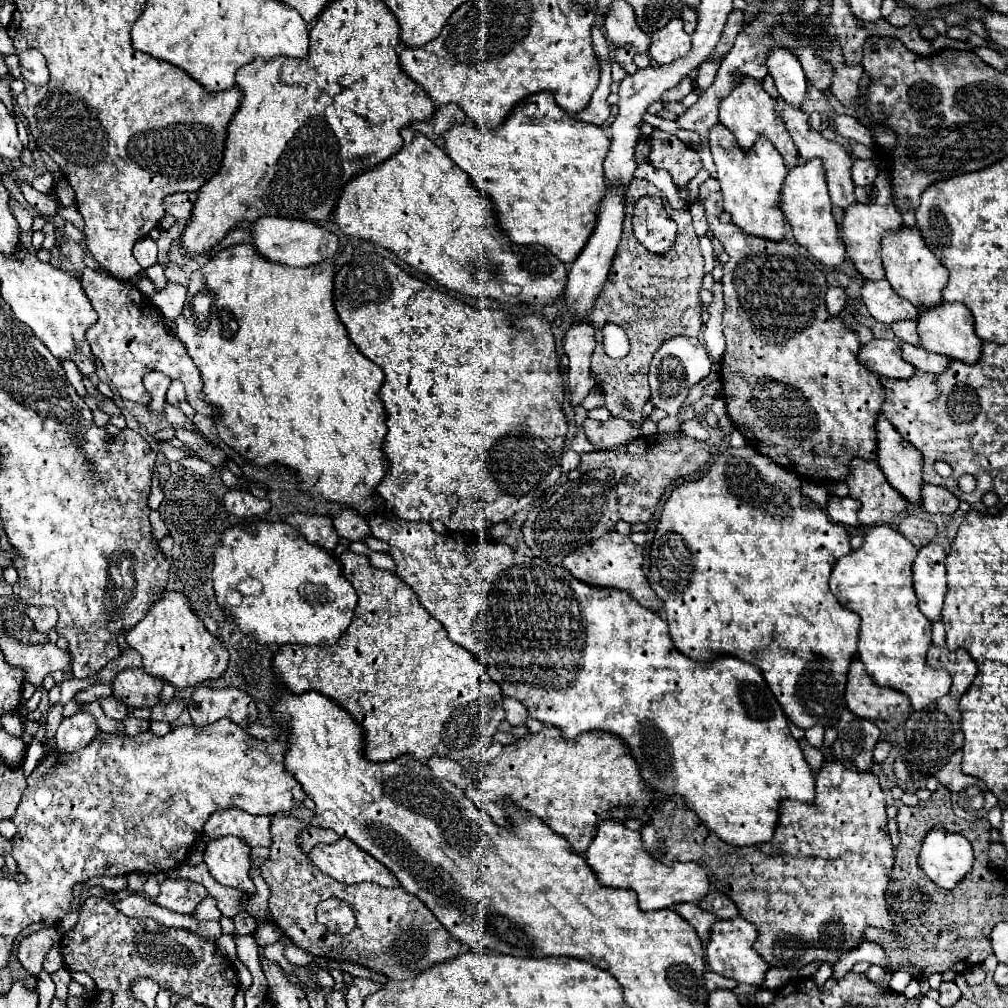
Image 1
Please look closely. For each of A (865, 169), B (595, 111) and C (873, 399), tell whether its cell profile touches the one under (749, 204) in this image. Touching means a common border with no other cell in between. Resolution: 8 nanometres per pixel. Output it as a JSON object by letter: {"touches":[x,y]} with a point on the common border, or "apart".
{"A":"apart","B":"apart","C":{"touches":[754,235]}}

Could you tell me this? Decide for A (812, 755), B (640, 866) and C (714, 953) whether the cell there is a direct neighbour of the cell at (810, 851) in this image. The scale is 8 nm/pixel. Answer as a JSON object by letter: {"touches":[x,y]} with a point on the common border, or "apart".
{"A":{"touches":[822,767]},"B":{"touches":[675,862]},"C":{"touches":[755,940]}}

